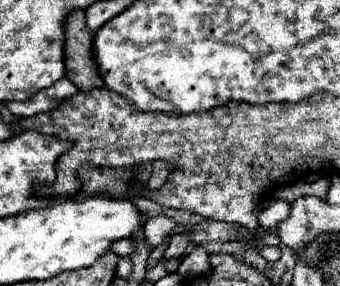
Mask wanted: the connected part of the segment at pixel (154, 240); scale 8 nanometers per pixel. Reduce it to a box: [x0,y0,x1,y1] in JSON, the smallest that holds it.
[144,215,176,249]

